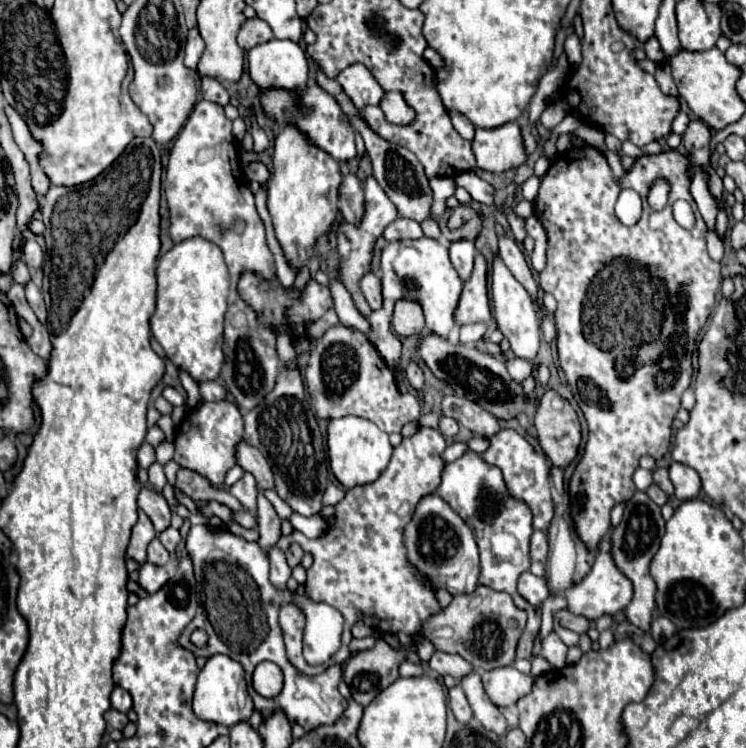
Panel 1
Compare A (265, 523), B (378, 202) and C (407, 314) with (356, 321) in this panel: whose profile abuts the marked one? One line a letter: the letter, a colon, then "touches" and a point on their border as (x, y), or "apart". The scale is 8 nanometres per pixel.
A: apart
B: touches (353, 300)
C: apart

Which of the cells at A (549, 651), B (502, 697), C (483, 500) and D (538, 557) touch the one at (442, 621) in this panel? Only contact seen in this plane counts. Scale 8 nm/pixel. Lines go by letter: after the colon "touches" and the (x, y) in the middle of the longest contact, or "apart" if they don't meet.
A: apart
B: touches (498, 667)
C: touches (517, 605)
D: apart

